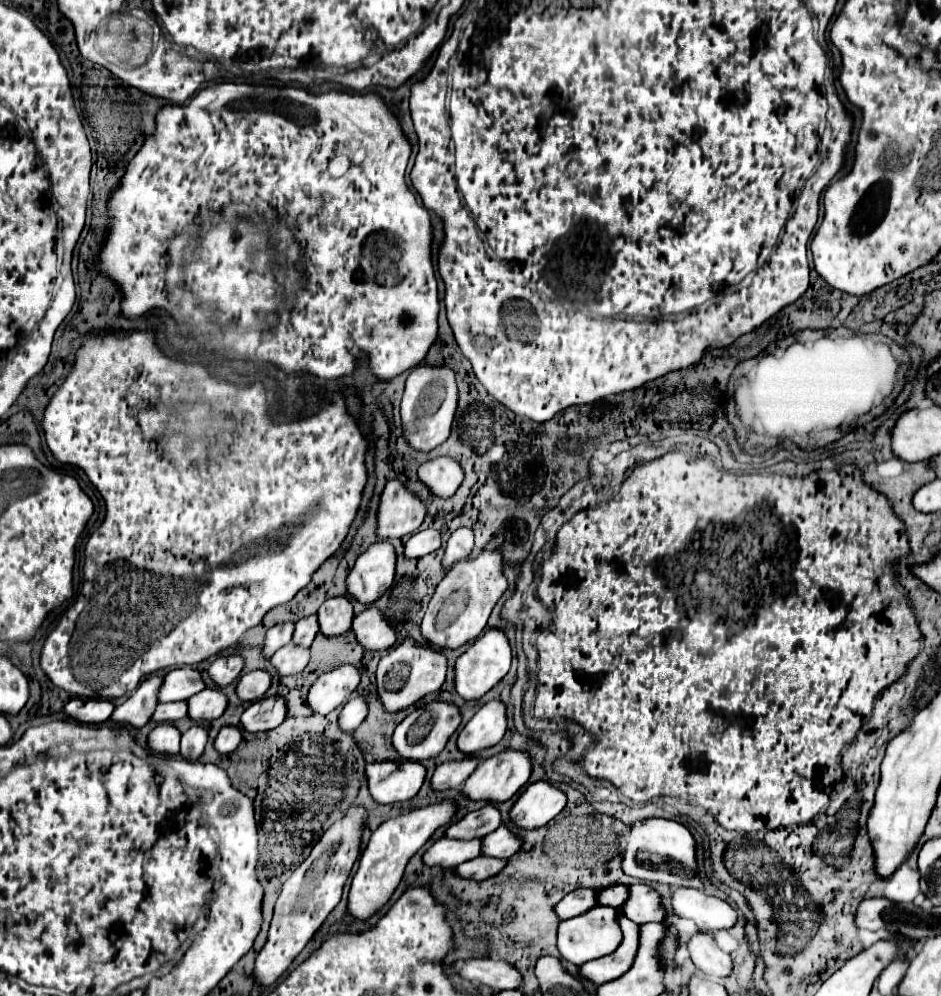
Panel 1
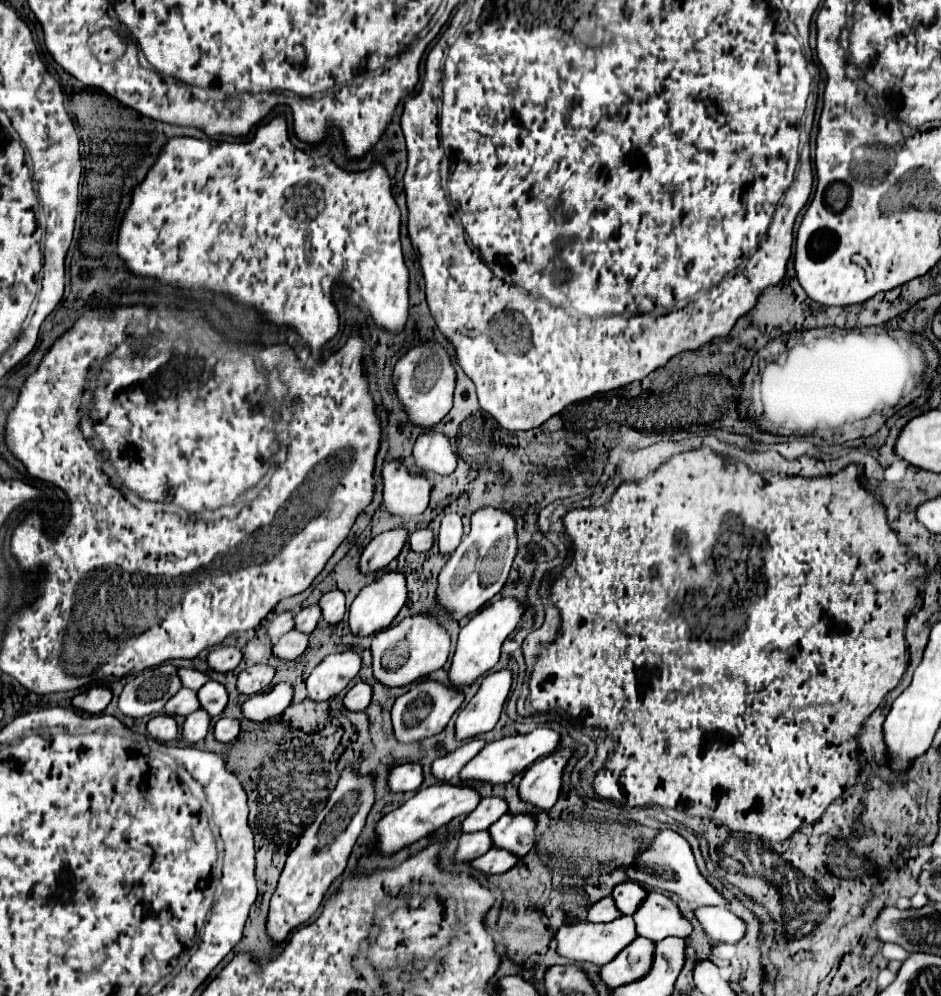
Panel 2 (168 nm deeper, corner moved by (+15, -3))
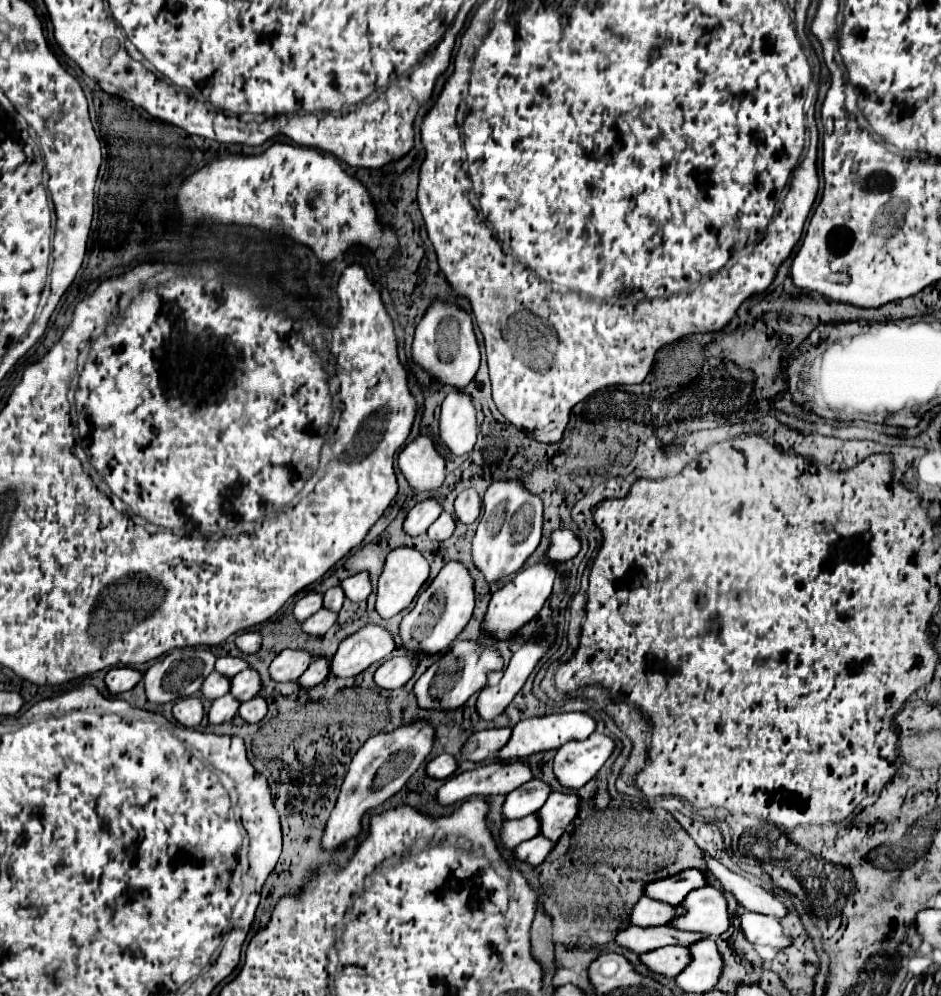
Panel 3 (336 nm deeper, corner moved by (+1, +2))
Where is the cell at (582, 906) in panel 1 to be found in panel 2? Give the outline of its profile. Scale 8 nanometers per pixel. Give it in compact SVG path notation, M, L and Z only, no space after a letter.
M606 896L606 898L602 898L600 902L596 902L596 904L588 910L586 918L588 918L590 922L612 922L612 920L616 920L616 918L622 918L622 914L616 910L616 904L612 902L612 896Z

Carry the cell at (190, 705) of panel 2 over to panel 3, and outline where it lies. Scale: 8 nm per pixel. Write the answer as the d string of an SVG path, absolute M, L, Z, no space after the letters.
M214 671L214 673L210 673L210 675L204 679L200 693L202 693L204 699L214 701L214 699L226 695L226 693L228 693L228 687L230 687L230 679L220 677L220 673Z

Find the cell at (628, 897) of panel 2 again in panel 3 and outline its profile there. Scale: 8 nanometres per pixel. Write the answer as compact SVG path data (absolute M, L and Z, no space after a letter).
M688 869L678 875L646 883L644 895L650 899L656 899L656 901L678 905L678 901L682 901L682 897L686 897L686 893L690 893L690 889L698 889L704 885L706 885L704 875L696 869Z

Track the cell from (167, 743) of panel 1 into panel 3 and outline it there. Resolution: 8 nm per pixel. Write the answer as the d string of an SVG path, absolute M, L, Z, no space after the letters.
M188 697L188 699L182 699L174 705L172 709L174 713L174 719L182 725L182 727L196 727L200 721L202 721L202 715L204 715L204 707L202 707L202 701L198 697Z

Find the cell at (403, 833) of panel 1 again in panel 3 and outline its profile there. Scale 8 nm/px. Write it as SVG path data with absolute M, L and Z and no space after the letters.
M492 763L446 779L436 793L436 801L440 805L454 805L474 795L506 795L530 779L532 771L526 763Z

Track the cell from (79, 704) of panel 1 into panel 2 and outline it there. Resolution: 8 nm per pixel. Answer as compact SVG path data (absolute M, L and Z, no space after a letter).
M90 686L74 696L74 706L84 710L86 714L100 714L112 700L112 690L106 686Z

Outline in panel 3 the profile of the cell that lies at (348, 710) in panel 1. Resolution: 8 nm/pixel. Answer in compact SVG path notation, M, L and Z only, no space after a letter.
M392 657L376 669L374 681L380 689L398 689L398 687L406 685L406 681L412 677L414 669L416 669L416 663L412 659Z

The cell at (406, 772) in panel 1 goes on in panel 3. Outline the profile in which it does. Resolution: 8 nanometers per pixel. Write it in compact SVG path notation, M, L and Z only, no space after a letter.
M442 753L442 755L434 757L432 761L428 761L426 775L430 779L446 779L446 777L450 777L454 773L454 769L456 769L456 759L452 755Z

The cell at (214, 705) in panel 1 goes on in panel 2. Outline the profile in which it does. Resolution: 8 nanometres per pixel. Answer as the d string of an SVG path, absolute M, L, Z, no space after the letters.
M210 680L208 684L204 684L198 690L198 698L200 698L200 706L210 714L210 716L220 716L222 710L228 704L228 692L220 682Z

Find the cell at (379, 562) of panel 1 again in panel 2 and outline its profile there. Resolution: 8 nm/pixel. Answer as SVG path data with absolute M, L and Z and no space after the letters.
M394 528L394 530L378 534L362 552L360 572L374 576L378 570L388 566L400 554L406 542L408 542L406 528Z

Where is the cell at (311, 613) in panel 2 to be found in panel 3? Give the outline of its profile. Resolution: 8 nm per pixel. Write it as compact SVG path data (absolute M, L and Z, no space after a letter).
M332 587L324 593L324 609L328 611L334 611L338 613L340 607L344 603L344 593L342 593L342 587Z

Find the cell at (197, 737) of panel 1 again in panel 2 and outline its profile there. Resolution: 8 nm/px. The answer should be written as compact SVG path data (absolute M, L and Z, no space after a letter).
M196 710L194 714L190 714L190 716L186 716L186 722L184 722L184 732L182 732L182 736L184 736L184 740L186 742L190 742L190 744L194 744L194 742L200 742L200 740L204 740L204 736L208 734L208 728L210 728L210 716L208 716L208 712L206 710Z

